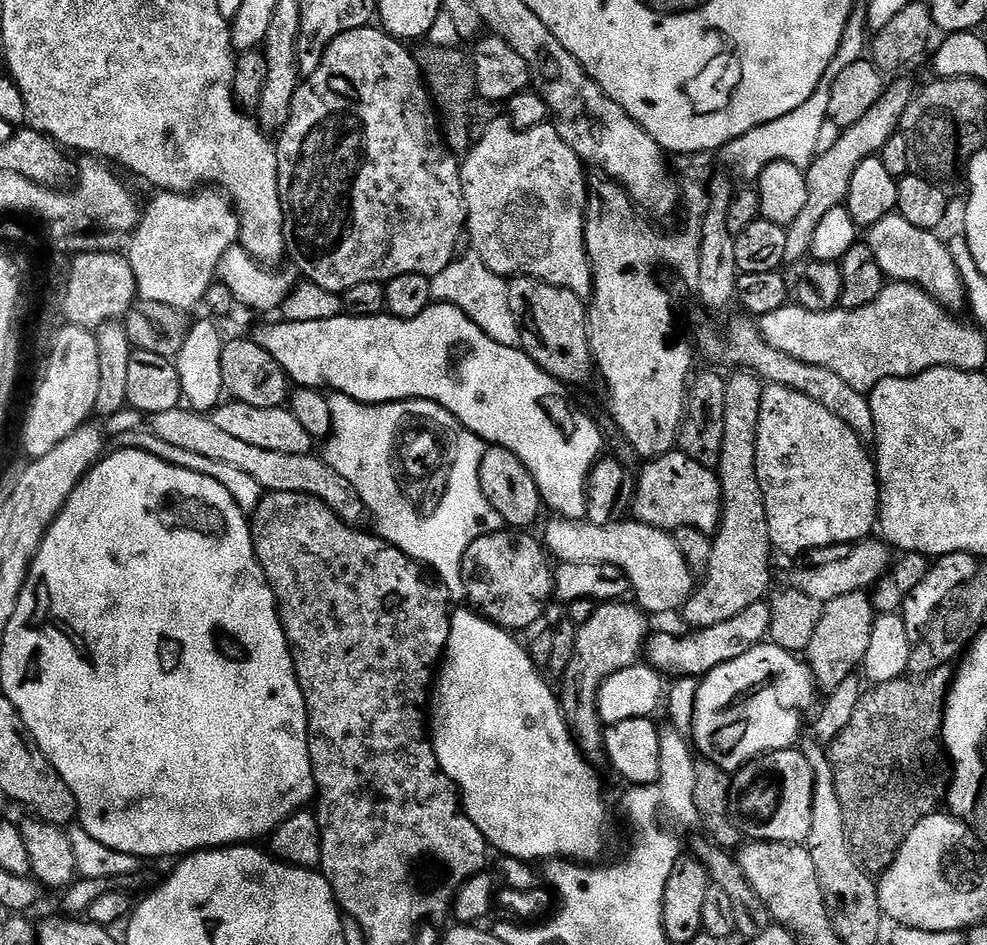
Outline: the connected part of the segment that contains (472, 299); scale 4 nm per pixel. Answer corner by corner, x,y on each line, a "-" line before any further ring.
468,254
465,260
460,259
453,259
442,274
431,277
433,301
462,310
462,314
469,316
494,342
507,348
520,348
520,327
510,310
508,280
491,272
475,255

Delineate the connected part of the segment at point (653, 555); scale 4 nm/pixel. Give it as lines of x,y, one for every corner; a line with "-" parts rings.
552,518
544,528
542,544
553,557
557,556
560,564
573,564
574,566
598,566
599,564
609,564
620,571
620,575
628,582
631,595
635,603
639,605
645,613
652,612
672,612
683,609
684,601
692,595
694,591
693,573
685,564
684,556
676,547
676,541
669,533
663,532
661,528
651,528
645,524
637,524
629,520
626,524
613,522
611,524
590,524
587,522
577,522
572,518

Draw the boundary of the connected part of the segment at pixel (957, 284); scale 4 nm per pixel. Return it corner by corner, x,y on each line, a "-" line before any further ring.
889,214
867,229
866,243
876,267
889,281
913,285
941,309
949,310
965,303
964,278
961,269
956,269
947,246
936,235
935,231
927,232
910,226
910,222
906,222
899,214

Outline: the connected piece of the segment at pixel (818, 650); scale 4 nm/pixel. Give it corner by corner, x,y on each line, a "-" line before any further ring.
867,591
842,594
842,598
834,598
822,605
818,626
814,626
814,636
810,638
806,649
806,668
810,676
812,672
816,679
817,689
820,687
824,688
825,693
833,692
847,676
857,671
866,654
866,646
870,644
870,634
877,615

